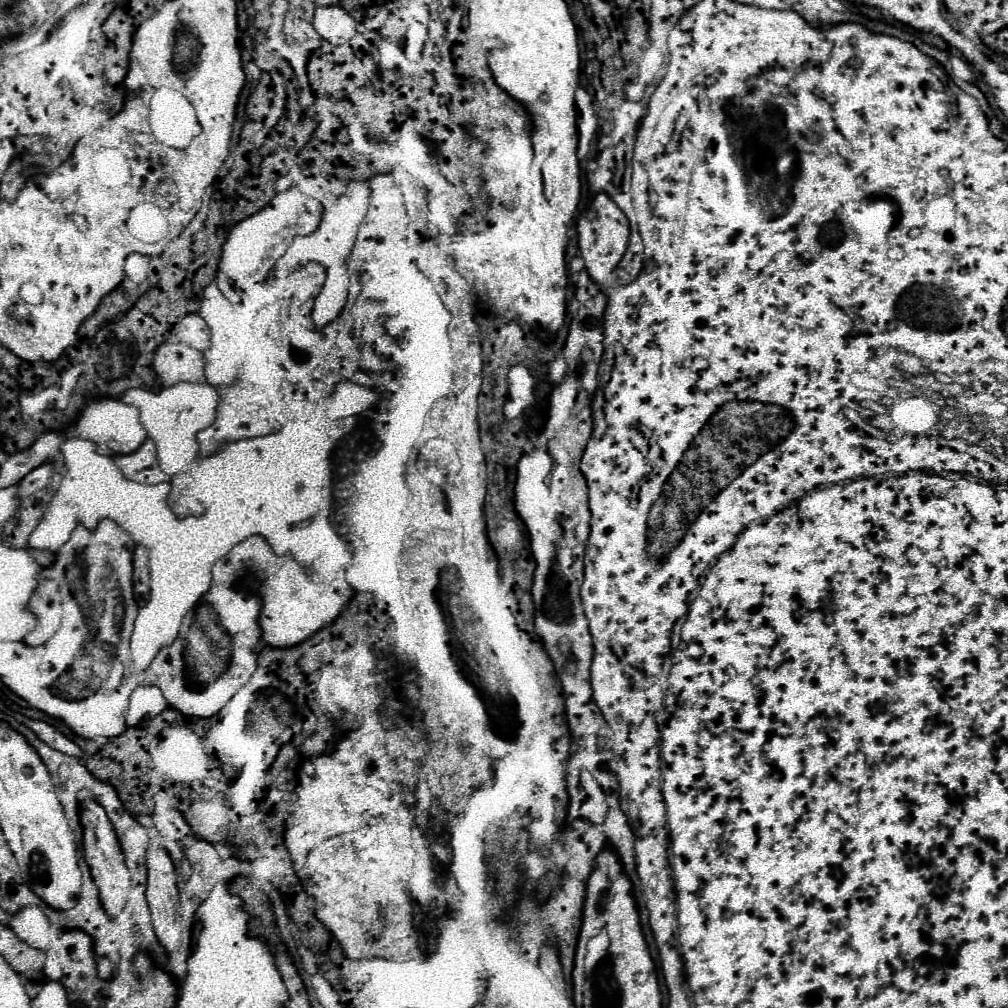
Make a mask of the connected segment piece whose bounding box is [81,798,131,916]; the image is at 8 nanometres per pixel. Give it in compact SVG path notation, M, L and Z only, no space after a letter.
M85 798L81 802L81 824L83 824L85 862L87 862L91 876L99 888L99 900L101 900L103 908L107 910L107 914L117 916L127 902L127 894L131 890L131 876L129 876L129 868L125 866L123 852L121 852L121 846L117 842L113 824L107 818L105 810L93 798Z

